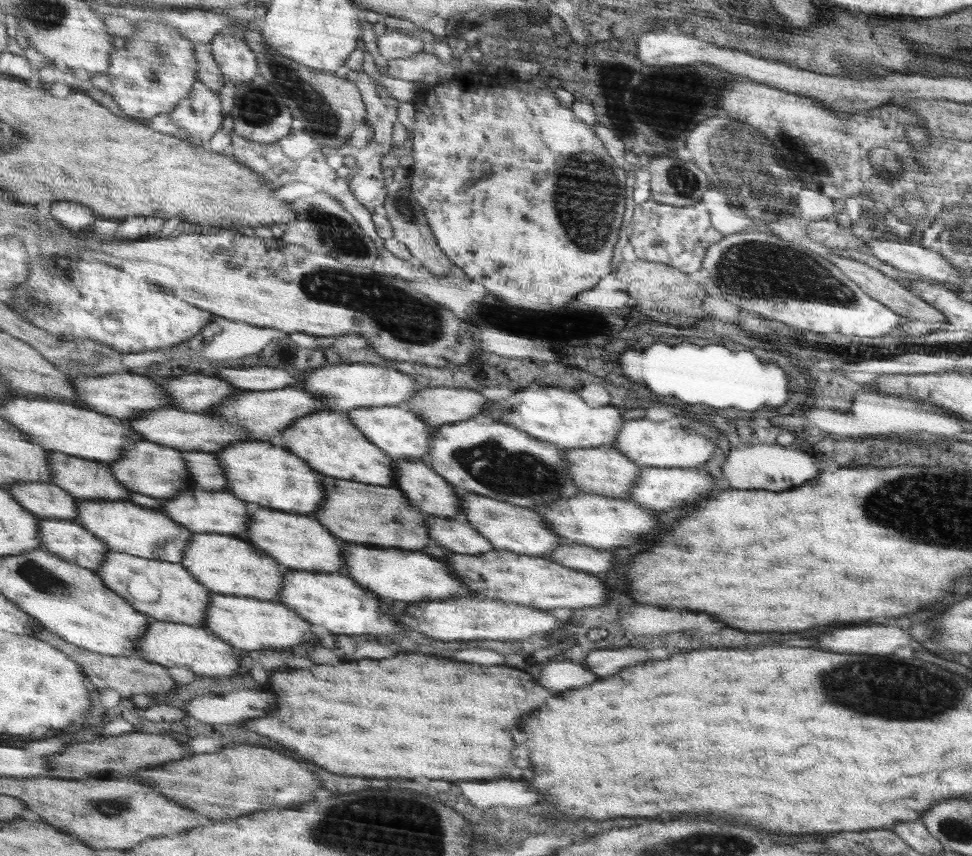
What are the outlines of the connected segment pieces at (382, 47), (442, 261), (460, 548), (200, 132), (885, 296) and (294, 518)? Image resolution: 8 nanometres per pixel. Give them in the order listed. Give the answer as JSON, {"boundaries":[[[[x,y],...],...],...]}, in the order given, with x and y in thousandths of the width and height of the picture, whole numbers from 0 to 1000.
{"boundaries":[[[[397,36],[387,44],[389,61],[399,71],[401,69],[419,68],[432,61],[438,61],[434,46],[415,36]]],[[[412,220],[407,224],[398,225],[393,243],[396,244],[398,256],[401,258],[401,263],[403,263],[405,277],[418,286],[426,301],[430,301],[432,307],[444,318],[447,322],[457,322],[457,320],[461,320],[465,313],[468,313],[468,308],[451,287],[449,277],[444,273],[444,268],[442,268],[442,263],[440,263],[440,258],[438,258],[436,244],[426,229],[424,229],[422,222]]],[[[443,603],[439,607],[439,614],[448,636],[471,647],[492,648],[508,643],[506,634],[479,607]]],[[[208,92],[202,95],[195,113],[187,117],[176,134],[179,144],[187,148],[185,157],[191,154],[195,164],[204,168],[208,164],[218,164],[233,140],[228,110],[220,106]]],[[[855,293],[854,304],[856,308],[859,308],[862,314],[866,315],[868,320],[880,328],[890,342],[893,342],[893,346],[900,347],[902,352],[913,356],[914,360],[921,361],[923,366],[932,370],[934,374],[948,374],[949,376],[953,376],[957,383],[976,382],[973,369],[967,362],[963,362],[961,357],[940,343],[938,339],[928,335],[918,324],[907,320],[907,318],[904,318],[901,313],[897,313],[893,308],[881,305],[881,303],[877,303],[876,300],[867,300],[860,294]]],[[[267,593],[261,598],[255,620],[248,624],[251,631],[283,651],[291,666],[326,667],[348,669],[356,667],[357,646],[354,645],[354,631],[340,624],[321,600],[312,602]]]]}

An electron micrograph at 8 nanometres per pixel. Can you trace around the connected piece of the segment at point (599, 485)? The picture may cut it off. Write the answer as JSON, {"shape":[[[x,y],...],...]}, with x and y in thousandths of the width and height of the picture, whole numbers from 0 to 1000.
{"shape":[[[630,520],[580,525],[579,536],[583,539],[587,558],[596,568],[598,575],[623,581],[637,581],[642,584],[647,582],[647,575],[653,569],[663,549],[663,546],[653,542],[649,534],[645,534],[636,522]]]}

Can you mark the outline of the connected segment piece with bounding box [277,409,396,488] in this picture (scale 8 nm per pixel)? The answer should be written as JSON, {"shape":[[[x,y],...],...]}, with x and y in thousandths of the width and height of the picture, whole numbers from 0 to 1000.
{"shape":[[[333,479],[312,486],[286,508],[286,519],[320,543],[327,553],[352,561],[402,569],[407,562],[406,537],[374,509],[356,481]]]}

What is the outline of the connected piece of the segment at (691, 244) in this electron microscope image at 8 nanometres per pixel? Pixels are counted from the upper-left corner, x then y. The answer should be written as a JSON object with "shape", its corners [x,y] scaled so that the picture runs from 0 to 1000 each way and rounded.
{"shape":[[[667,232],[653,238],[647,283],[655,301],[691,310],[709,320],[716,318],[716,313],[720,315],[728,290],[745,278],[744,272],[730,264],[731,249],[728,245],[722,236],[699,242]]]}

